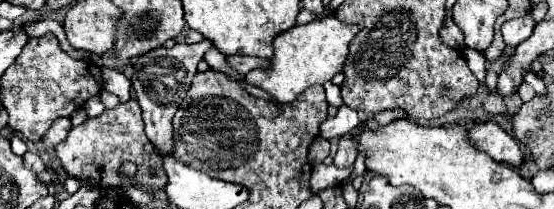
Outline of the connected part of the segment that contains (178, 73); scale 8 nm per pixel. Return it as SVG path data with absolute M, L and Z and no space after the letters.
M205 39L195 45L179 43L171 49L159 47L155 51L149 51L147 55L137 57L135 61L135 73L133 73L133 85L137 91L137 101L143 109L143 121L145 121L145 133L151 143L155 143L163 153L171 151L171 137L173 137L173 127L171 119L187 95L187 89L191 85L193 75L197 73L197 63L203 59L203 53L211 47L211 41Z

